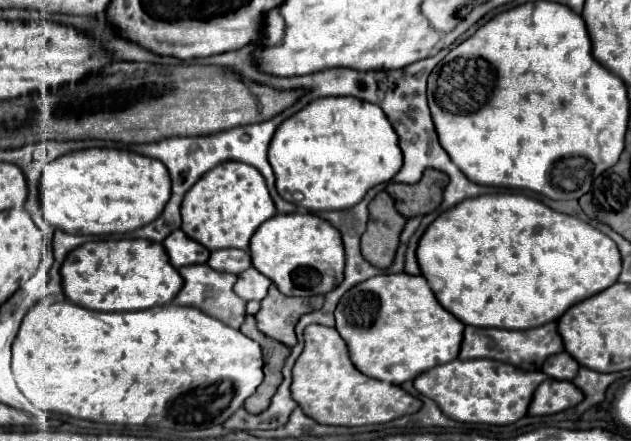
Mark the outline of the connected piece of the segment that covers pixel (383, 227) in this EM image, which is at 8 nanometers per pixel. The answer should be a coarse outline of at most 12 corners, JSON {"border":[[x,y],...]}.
{"border":[[385,191],[369,203],[361,255],[393,263],[405,221]]}

